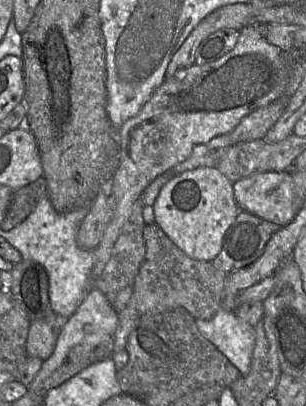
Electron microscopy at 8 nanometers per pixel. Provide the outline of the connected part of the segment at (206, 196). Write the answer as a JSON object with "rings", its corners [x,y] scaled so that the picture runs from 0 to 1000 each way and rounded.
{"rings":[[[706,411],[605,421],[559,438],[520,470],[497,505],[503,552],[614,633],[693,645],[719,623],[739,569],[784,512],[755,446]]]}

